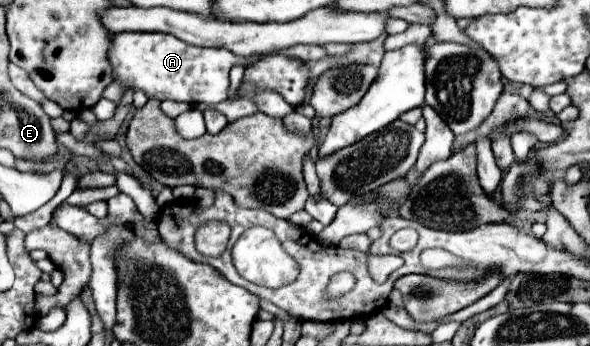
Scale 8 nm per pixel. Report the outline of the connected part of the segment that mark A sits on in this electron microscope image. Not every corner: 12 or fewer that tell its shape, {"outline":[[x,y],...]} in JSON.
{"outline":[[116,33],[116,79],[158,101],[216,105],[262,55]]}

